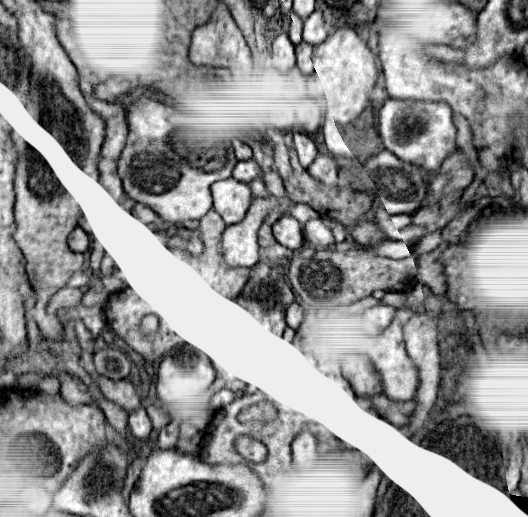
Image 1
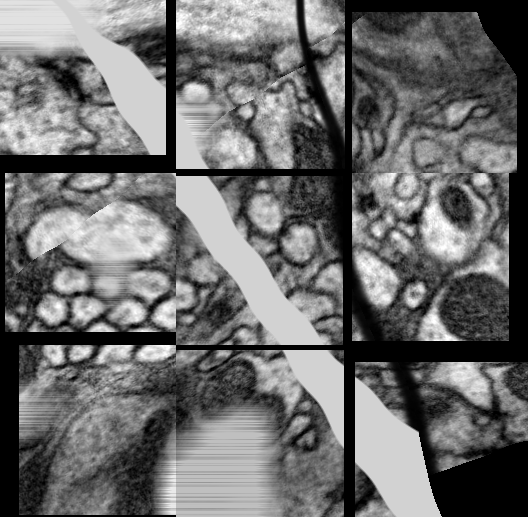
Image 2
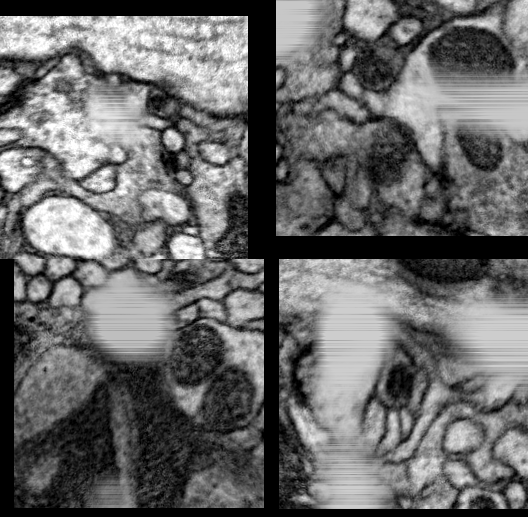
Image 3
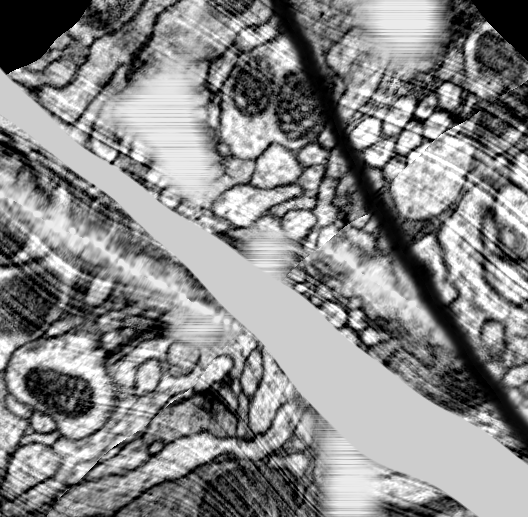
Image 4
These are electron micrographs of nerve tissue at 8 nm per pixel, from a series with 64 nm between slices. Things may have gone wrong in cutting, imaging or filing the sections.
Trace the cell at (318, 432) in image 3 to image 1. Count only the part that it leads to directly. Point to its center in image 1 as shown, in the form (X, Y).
(378, 318)

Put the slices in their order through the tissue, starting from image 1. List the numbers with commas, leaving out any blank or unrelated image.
1, 4, 2, 3

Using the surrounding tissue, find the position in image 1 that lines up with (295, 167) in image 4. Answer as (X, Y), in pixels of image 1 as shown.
(243, 188)

